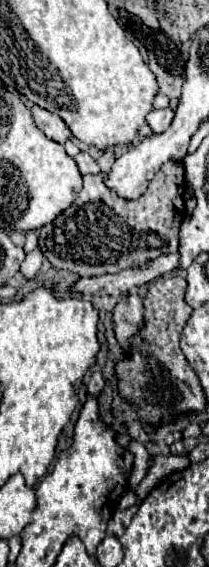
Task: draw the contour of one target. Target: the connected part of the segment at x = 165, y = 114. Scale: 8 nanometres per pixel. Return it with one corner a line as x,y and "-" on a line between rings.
161,109
161,111
151,111
147,115
147,125
153,129
153,133
163,133
173,121
173,111
171,109

